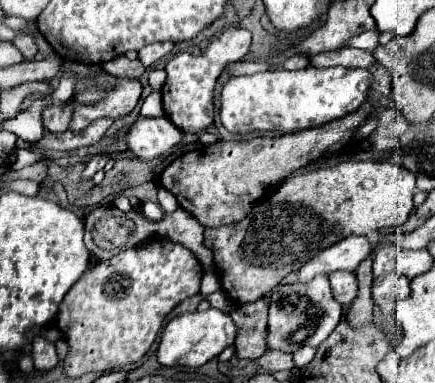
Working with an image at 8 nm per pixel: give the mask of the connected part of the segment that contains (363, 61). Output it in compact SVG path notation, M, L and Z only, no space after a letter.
M342 48L332 52L322 52L310 60L312 66L326 68L326 66L354 66L354 68L370 68L374 64L372 50L358 50L358 48Z

